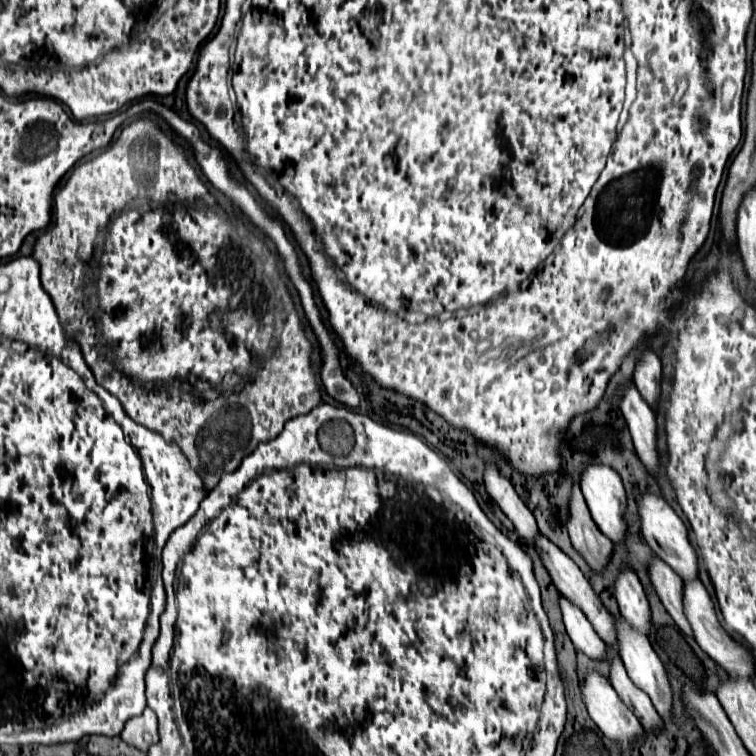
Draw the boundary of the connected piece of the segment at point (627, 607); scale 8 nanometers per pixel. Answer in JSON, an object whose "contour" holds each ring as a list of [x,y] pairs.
{"contour":[[[623,567],[617,573],[617,577],[613,581],[613,593],[615,593],[615,599],[619,603],[621,615],[633,627],[637,627],[643,635],[649,635],[649,627],[651,627],[649,603],[647,603],[647,597],[643,593],[641,581],[631,567]]]}

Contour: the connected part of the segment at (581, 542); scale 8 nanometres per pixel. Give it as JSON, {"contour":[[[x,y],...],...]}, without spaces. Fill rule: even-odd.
{"contour":[[[579,483],[571,487],[571,501],[569,501],[569,519],[567,519],[567,531],[571,537],[573,547],[585,557],[589,567],[595,571],[601,571],[601,567],[609,561],[613,543],[599,531],[595,521],[591,519],[591,513],[585,505],[585,499],[581,495]],[[597,551],[599,555],[595,557]]]}

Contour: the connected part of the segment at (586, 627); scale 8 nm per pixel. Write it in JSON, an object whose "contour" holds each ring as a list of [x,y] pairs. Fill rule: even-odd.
{"contour":[[[559,595],[559,605],[561,605],[567,635],[571,637],[575,649],[583,651],[589,659],[601,661],[601,657],[605,655],[605,647],[603,647],[605,643],[599,639],[593,625],[587,621],[585,613],[581,613],[581,609],[575,603],[567,601],[567,597],[561,595]]]}

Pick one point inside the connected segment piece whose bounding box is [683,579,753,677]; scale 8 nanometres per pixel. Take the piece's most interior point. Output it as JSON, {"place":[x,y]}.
{"place":[698,606]}

